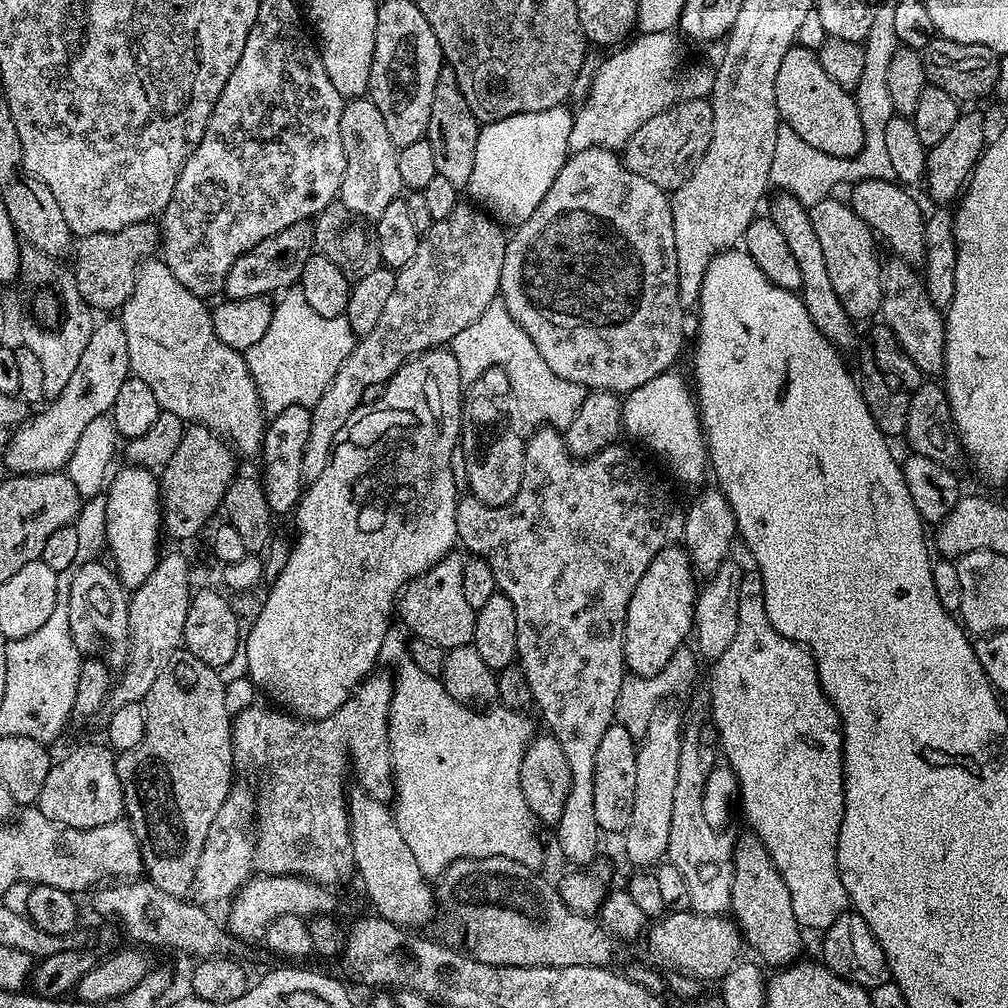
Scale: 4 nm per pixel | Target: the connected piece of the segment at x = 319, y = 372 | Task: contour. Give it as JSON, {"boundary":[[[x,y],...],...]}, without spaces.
{"boundary":[[[299,286],[287,289],[275,301],[266,334],[262,334],[262,338],[244,353],[244,361],[254,378],[265,413],[273,417],[286,410],[286,406],[316,404],[353,344],[347,315],[322,318],[322,314],[310,310]]]}

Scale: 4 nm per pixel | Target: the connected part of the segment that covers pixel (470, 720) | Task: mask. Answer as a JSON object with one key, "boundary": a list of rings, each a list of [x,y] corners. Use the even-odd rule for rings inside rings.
{"boundary":[[[404,658],[404,661],[397,666],[394,671],[394,687],[392,690],[392,701],[388,707],[388,745],[392,755],[392,779],[394,781],[394,815],[398,830],[402,830],[402,839],[406,841],[406,846],[410,846],[410,851],[414,853],[414,862],[422,870],[422,874],[429,878],[443,877],[444,871],[451,866],[454,861],[461,858],[490,858],[491,856],[501,856],[510,858],[522,866],[536,870],[544,860],[544,848],[540,845],[540,836],[536,833],[538,821],[533,816],[530,806],[526,806],[526,798],[522,794],[520,785],[520,771],[522,770],[522,760],[528,750],[528,745],[534,739],[532,724],[527,720],[524,712],[516,712],[513,708],[496,706],[493,712],[475,712],[475,707],[467,704],[460,704],[450,694],[446,694],[444,683],[437,677],[426,674],[426,670],[419,668],[411,658]]]}

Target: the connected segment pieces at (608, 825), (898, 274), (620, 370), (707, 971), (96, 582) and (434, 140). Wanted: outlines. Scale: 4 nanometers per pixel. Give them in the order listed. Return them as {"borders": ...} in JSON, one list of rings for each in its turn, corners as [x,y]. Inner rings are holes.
{"borders":[[[[613,722],[606,730],[606,734],[602,734],[598,754],[594,754],[594,815],[601,833],[622,834],[626,830],[626,826],[630,826],[630,814],[634,810],[634,786],[638,779],[637,747],[637,737],[632,736],[630,730],[626,730],[626,726],[619,722]]],[[[892,258],[889,261],[883,269],[884,300],[880,304],[883,323],[888,325],[907,356],[920,367],[921,373],[939,373],[944,366],[945,317],[941,309],[932,305],[917,269],[905,260]]],[[[594,147],[578,150],[569,155],[568,161],[558,170],[558,178],[550,190],[546,190],[546,198],[538,202],[538,210],[526,218],[507,237],[505,257],[502,261],[502,272],[499,299],[506,306],[510,318],[530,334],[530,342],[538,346],[538,354],[558,378],[566,378],[566,382],[582,385],[586,390],[594,392],[615,392],[627,394],[642,382],[650,382],[658,374],[669,371],[672,364],[680,356],[684,348],[684,312],[685,305],[680,302],[678,286],[678,250],[674,250],[674,218],[669,193],[659,188],[650,178],[642,178],[642,174],[634,174],[625,166],[623,159],[613,149]]],[[[691,910],[671,912],[657,919],[647,929],[646,941],[652,947],[653,954],[669,964],[669,969],[686,972],[701,982],[723,980],[724,975],[741,959],[742,937],[739,924],[724,914],[706,916]]],[[[93,562],[79,565],[72,572],[70,587],[70,634],[81,653],[103,653],[104,644],[120,650],[128,647],[128,602],[126,591],[115,571],[107,563]]],[[[444,67],[438,74],[438,86],[434,86],[434,102],[430,102],[430,122],[427,139],[434,150],[436,174],[447,178],[455,188],[467,189],[470,174],[474,170],[474,146],[478,146],[481,125],[474,118],[462,90],[454,78],[454,70]]]]}

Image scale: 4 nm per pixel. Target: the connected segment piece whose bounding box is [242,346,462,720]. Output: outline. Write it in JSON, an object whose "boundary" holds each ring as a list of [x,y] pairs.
{"boundary":[[[436,347],[428,352],[406,361],[401,368],[383,385],[383,391],[378,398],[361,403],[354,414],[338,430],[332,439],[332,456],[326,462],[326,470],[318,474],[318,478],[307,485],[306,491],[301,495],[299,504],[294,509],[296,528],[300,533],[294,536],[292,552],[288,556],[286,566],[282,566],[282,574],[271,581],[268,597],[252,624],[252,629],[247,629],[242,640],[242,660],[248,663],[248,676],[269,696],[277,705],[283,706],[291,715],[306,720],[321,720],[332,716],[342,702],[356,691],[360,681],[367,680],[376,660],[381,659],[380,651],[382,642],[390,635],[388,623],[398,608],[401,592],[408,587],[408,583],[429,572],[442,557],[448,555],[457,547],[456,534],[456,502],[458,493],[455,490],[453,475],[450,470],[450,454],[453,453],[462,436],[462,399],[460,400],[460,371],[458,358],[447,347]]]}

